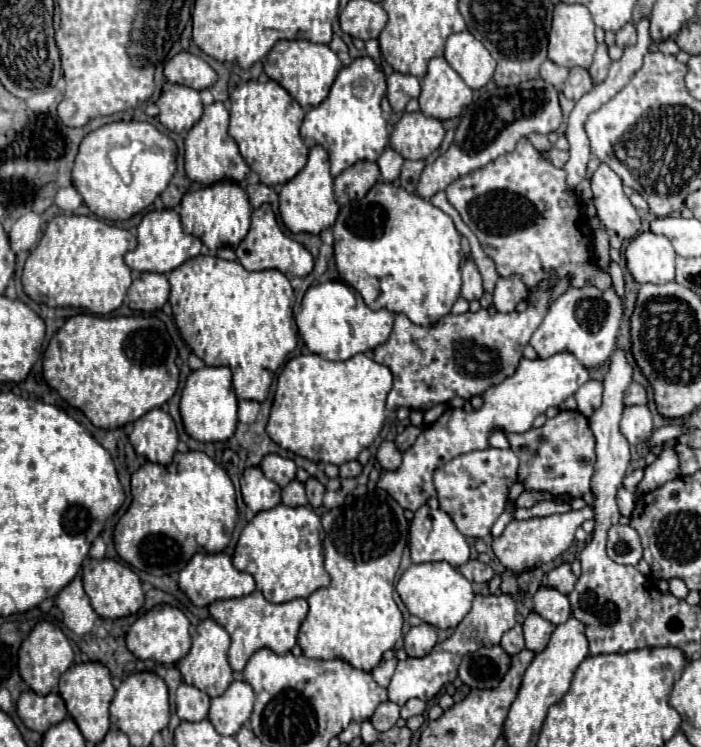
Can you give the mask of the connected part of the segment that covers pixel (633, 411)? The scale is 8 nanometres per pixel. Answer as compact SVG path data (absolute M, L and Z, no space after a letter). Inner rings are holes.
M627 406L623 420L621 420L621 432L633 446L643 446L647 438L653 434L653 416L651 410L643 406Z

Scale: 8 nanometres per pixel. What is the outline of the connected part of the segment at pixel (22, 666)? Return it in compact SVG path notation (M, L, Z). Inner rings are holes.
M51 622L37 624L19 648L19 674L25 680L25 684L39 696L51 694L57 688L59 676L71 666L71 662L73 662L73 648L67 636Z

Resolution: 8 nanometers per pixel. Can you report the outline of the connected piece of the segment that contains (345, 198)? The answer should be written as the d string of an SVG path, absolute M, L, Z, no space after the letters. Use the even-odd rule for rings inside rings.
M357 162L353 168L341 172L335 178L335 200L345 206L351 200L363 198L369 188L377 182L379 168L375 162Z

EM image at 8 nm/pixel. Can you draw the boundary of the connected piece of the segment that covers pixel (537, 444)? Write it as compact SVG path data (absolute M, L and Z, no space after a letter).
M561 410L555 418L549 418L541 428L531 428L525 434L509 434L507 436L511 450L519 456L519 476L517 480L525 484L527 490L547 490L553 496L569 494L571 498L581 498L591 492L591 476L595 466L595 438L589 430L587 418L577 410Z

